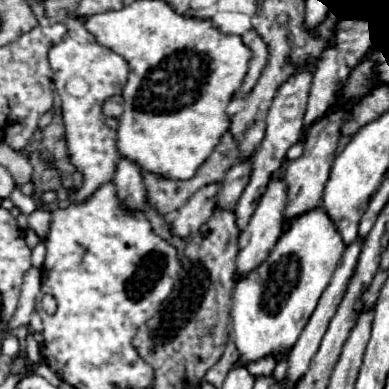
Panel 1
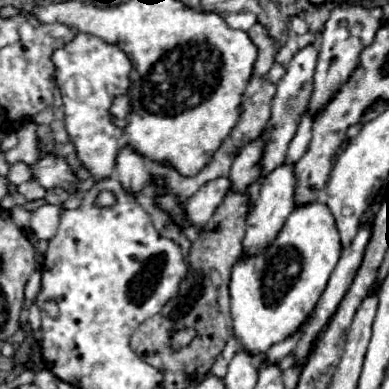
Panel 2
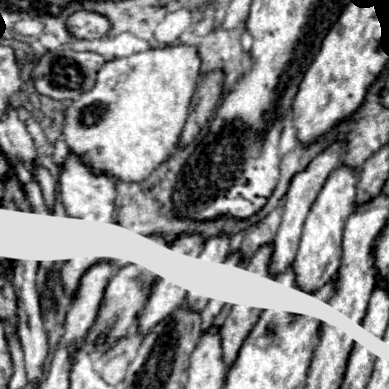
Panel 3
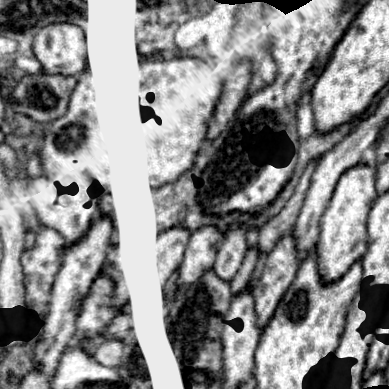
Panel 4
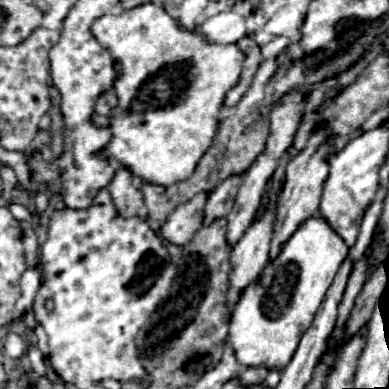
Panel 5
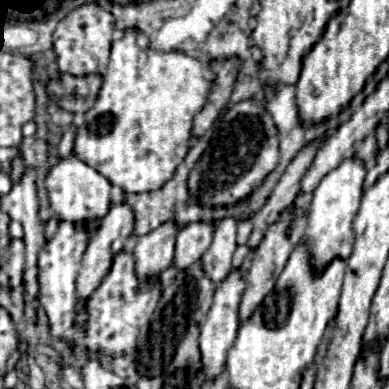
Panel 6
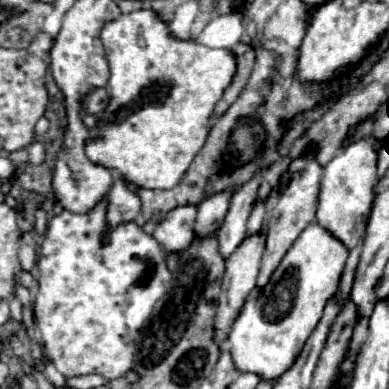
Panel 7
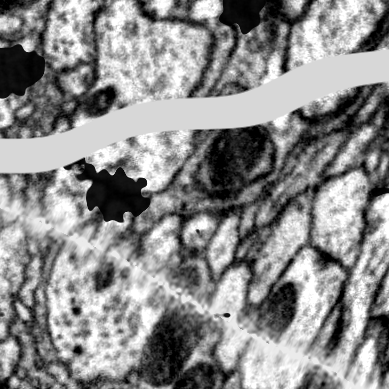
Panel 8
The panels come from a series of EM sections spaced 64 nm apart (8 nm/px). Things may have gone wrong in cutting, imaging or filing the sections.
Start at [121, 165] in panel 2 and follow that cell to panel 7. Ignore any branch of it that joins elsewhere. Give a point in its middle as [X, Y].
[124, 204]

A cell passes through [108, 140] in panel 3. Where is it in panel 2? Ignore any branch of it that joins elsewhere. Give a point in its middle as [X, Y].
[190, 74]

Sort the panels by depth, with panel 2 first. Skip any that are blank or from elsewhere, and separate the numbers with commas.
2, 1, 5, 7, 8, 6, 4, 3

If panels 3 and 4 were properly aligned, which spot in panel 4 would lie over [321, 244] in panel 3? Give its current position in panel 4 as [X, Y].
[339, 244]

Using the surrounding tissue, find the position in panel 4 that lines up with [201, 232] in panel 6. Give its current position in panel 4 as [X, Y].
[217, 225]

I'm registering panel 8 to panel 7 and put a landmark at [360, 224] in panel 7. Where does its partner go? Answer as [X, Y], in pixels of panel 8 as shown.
[359, 241]

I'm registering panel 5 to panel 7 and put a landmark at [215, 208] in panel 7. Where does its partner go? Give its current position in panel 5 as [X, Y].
[215, 208]

